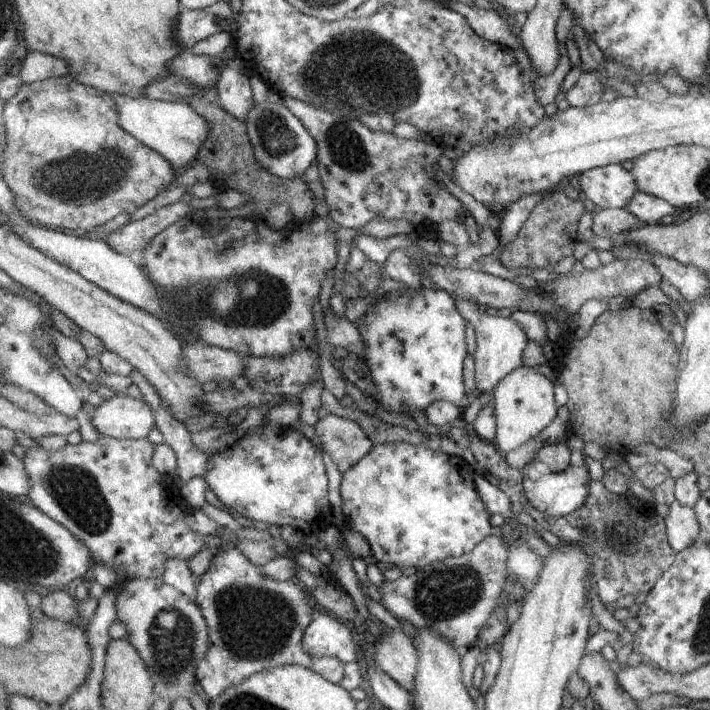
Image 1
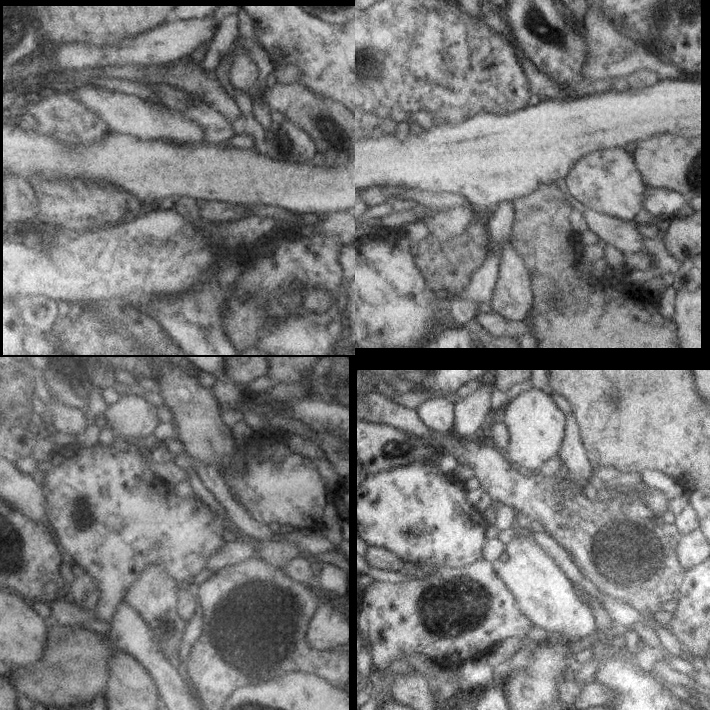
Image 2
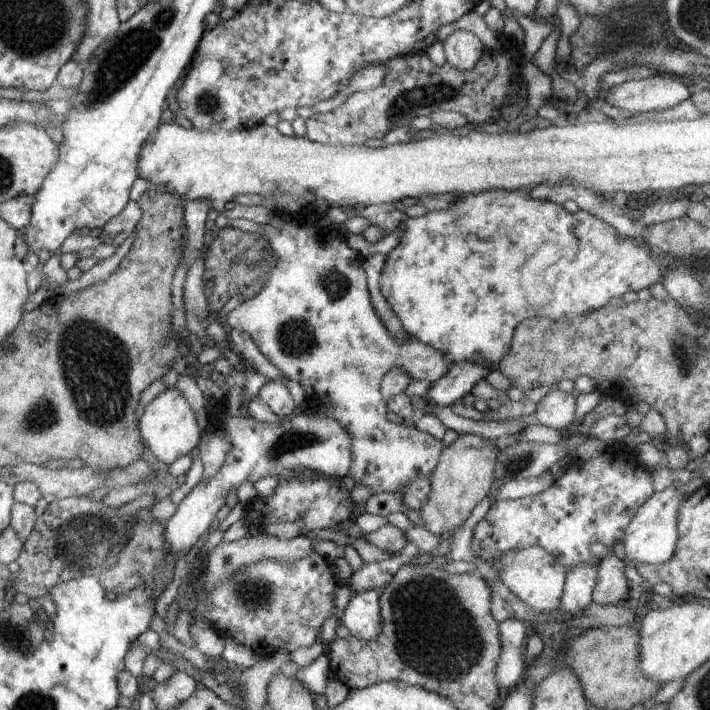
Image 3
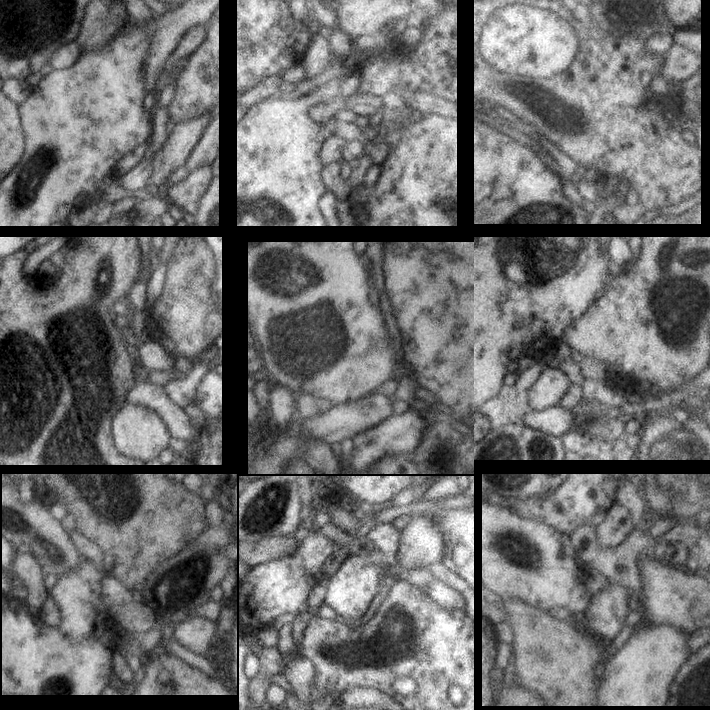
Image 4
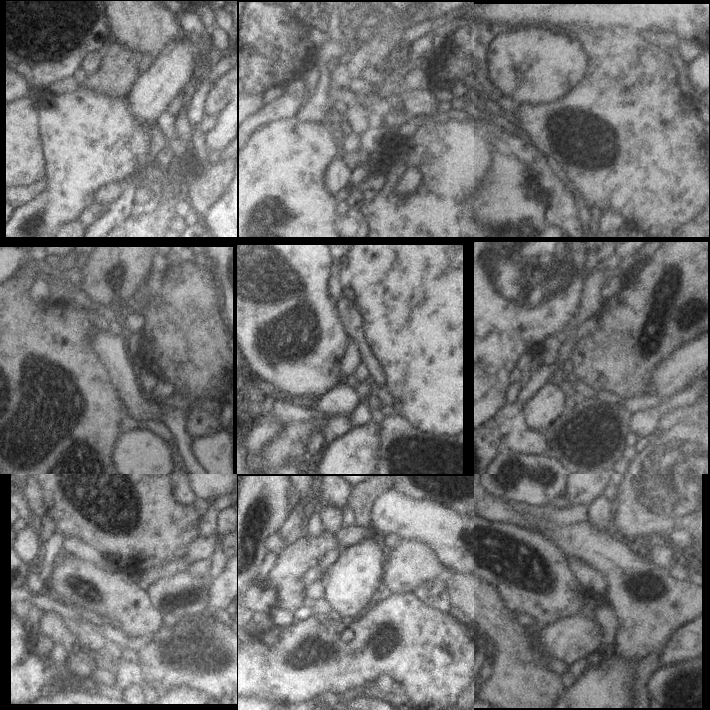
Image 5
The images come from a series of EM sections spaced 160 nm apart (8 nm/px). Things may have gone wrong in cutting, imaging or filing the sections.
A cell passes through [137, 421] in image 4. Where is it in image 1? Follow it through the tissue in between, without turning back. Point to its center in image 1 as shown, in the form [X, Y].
[523, 400]

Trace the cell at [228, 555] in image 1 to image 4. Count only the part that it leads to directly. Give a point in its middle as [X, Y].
[410, 636]

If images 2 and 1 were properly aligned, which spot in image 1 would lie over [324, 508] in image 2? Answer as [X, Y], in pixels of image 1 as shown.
[330, 507]

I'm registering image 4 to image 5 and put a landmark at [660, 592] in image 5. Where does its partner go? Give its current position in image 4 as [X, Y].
[677, 590]

